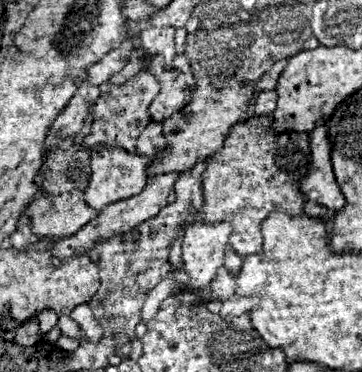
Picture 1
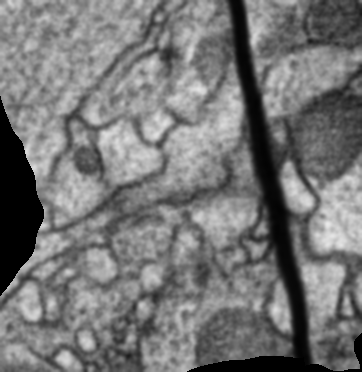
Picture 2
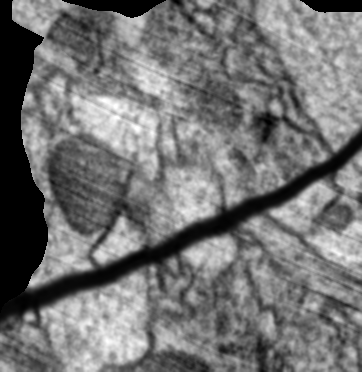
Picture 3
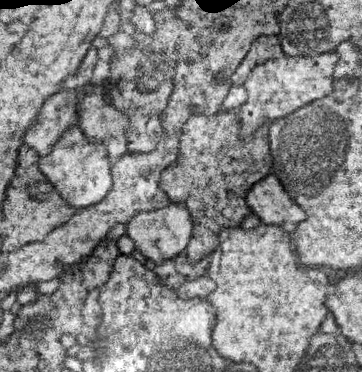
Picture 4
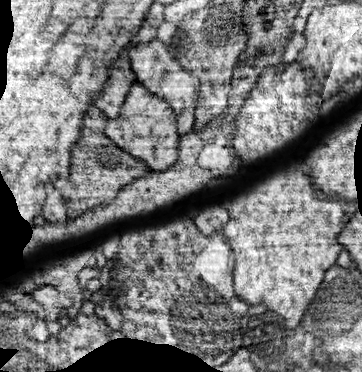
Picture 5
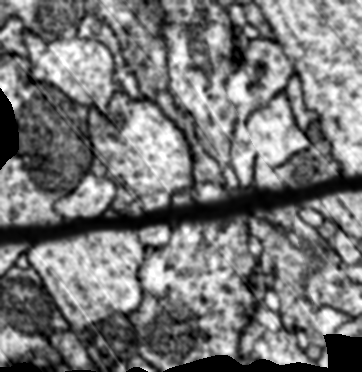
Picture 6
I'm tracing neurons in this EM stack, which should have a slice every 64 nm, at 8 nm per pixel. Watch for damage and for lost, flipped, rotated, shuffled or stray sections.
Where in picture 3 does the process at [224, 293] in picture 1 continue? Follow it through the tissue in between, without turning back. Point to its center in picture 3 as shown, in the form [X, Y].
[201, 295]

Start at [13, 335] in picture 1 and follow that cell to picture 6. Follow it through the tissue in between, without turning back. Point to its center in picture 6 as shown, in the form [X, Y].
[348, 248]

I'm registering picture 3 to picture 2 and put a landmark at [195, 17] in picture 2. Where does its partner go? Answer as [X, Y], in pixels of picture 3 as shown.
[248, 79]

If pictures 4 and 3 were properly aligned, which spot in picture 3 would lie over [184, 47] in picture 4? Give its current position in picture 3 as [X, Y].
[192, 75]

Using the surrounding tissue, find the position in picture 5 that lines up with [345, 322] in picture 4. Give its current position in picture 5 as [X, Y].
[361, 259]

